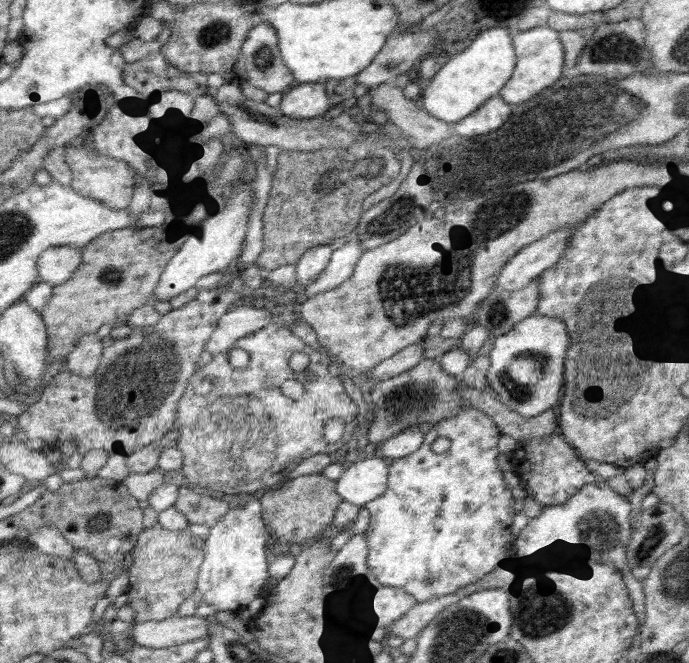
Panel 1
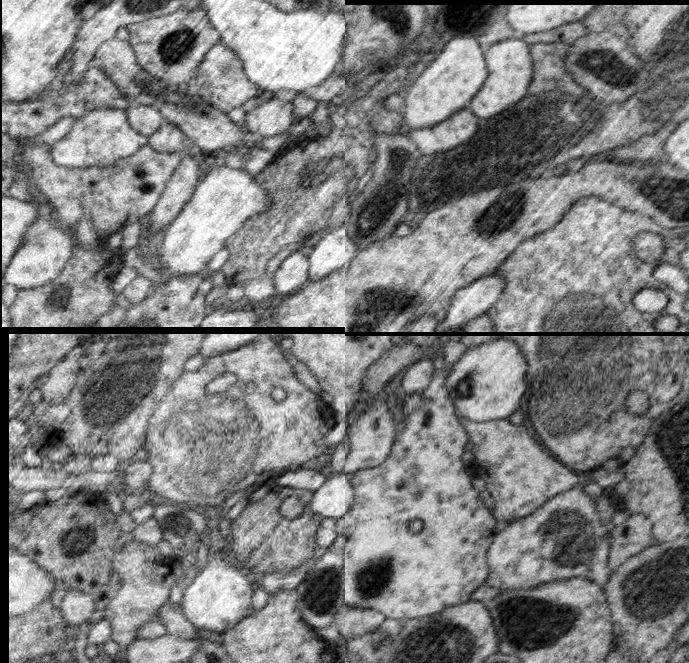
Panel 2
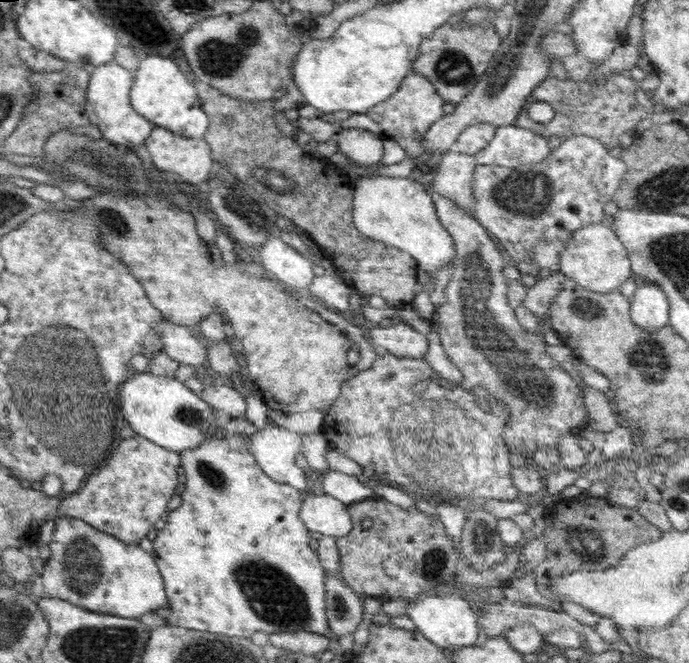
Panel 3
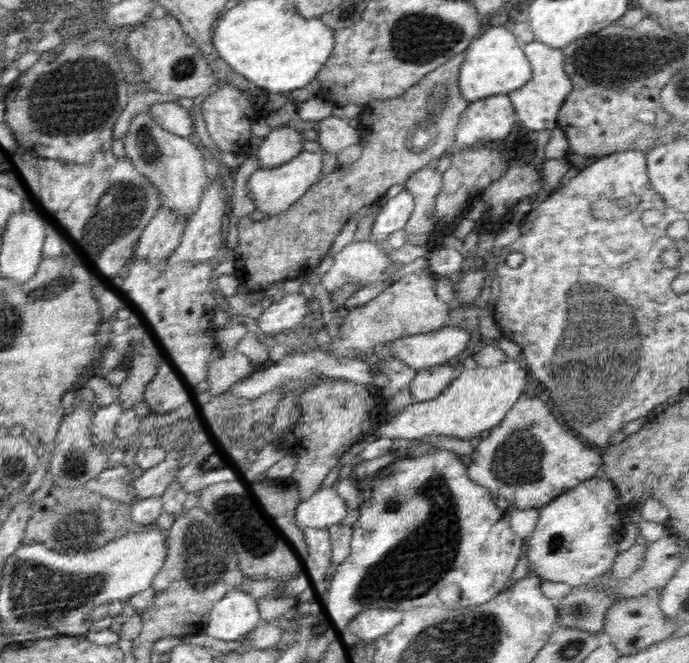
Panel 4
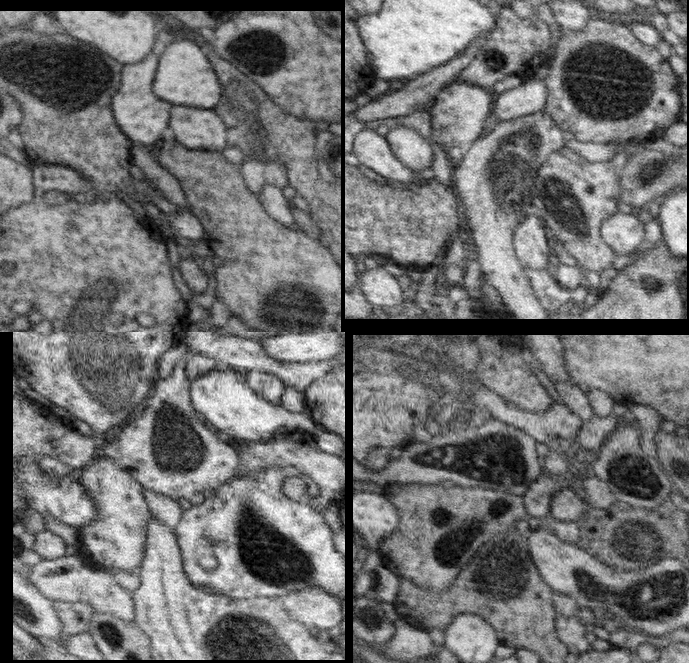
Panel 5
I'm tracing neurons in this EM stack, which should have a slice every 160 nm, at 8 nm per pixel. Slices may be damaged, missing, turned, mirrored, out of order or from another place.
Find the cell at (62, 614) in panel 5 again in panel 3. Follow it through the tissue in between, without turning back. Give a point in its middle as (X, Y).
(5, 628)

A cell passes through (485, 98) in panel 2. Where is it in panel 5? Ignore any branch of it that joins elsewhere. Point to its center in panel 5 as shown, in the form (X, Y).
(139, 114)

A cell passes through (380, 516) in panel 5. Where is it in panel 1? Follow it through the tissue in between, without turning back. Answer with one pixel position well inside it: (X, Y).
(363, 482)

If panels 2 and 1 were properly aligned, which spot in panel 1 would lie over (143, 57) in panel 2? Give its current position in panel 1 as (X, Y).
(176, 50)

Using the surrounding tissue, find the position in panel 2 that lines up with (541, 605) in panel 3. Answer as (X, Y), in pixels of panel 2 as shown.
(119, 603)

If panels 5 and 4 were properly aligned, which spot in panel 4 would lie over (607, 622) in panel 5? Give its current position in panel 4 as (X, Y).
(97, 613)

